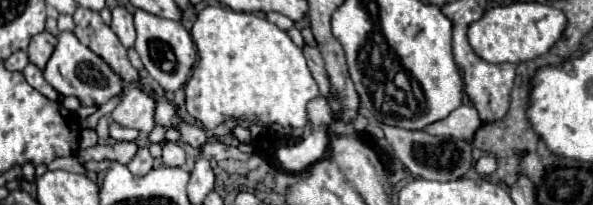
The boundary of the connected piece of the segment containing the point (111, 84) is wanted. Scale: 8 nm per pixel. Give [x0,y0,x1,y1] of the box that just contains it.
[44,32,124,106]

